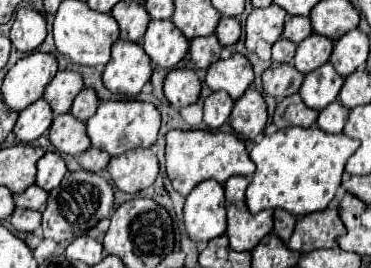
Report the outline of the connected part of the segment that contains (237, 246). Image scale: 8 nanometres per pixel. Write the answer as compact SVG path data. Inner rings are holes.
M231 177L225 183L227 199L227 237L233 251L251 251L273 229L273 211L253 215L245 205L247 177Z

